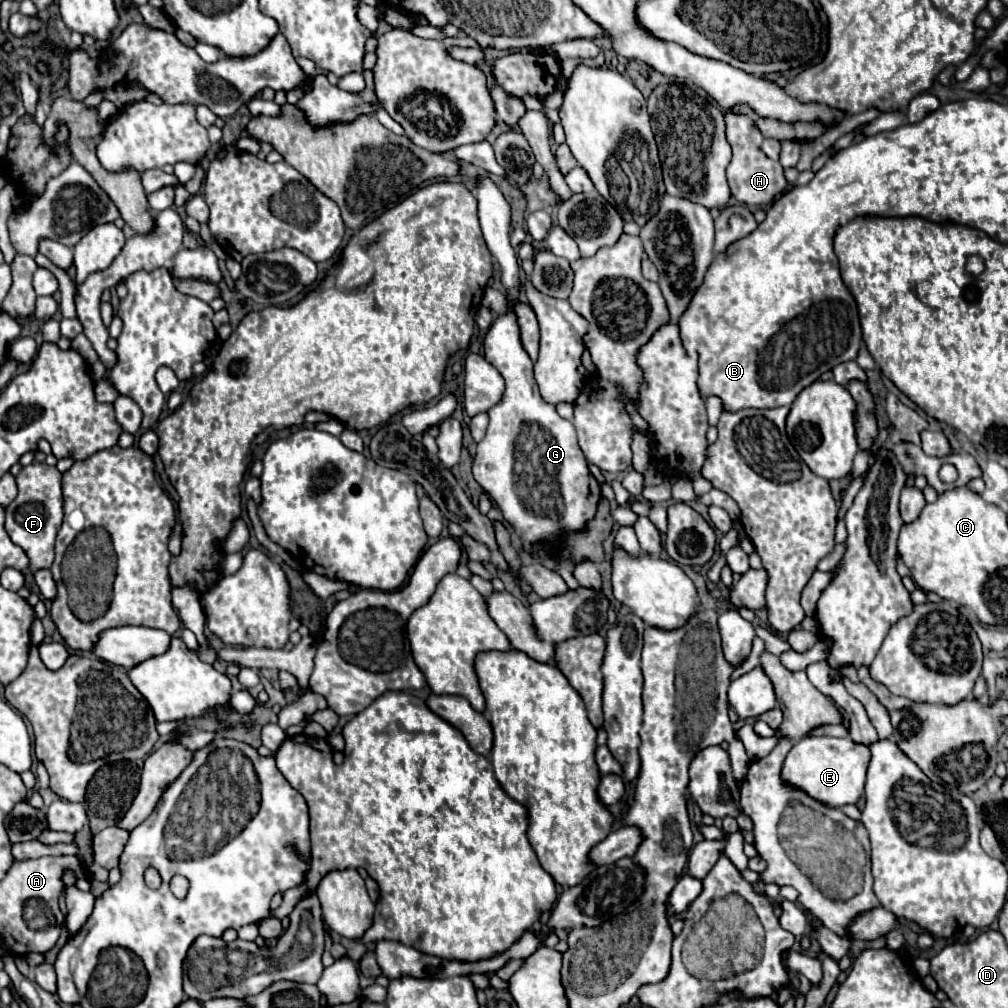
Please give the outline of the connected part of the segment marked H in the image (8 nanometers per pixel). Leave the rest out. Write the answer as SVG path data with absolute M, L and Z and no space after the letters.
M728 112L726 114L726 134L728 134L728 142L732 146L732 160L726 170L732 196L750 208L760 208L760 206L772 202L778 194L782 194L786 190L788 182L784 178L784 170L782 170L780 162L774 162L774 160L766 158L764 152L760 152L760 144L764 138L758 132L758 128L754 128L754 122L748 116L734 116L732 112Z

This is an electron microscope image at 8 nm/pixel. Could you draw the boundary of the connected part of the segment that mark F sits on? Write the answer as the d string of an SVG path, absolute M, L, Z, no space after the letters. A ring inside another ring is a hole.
M32 462L30 466L24 466L16 476L18 496L6 506L4 528L10 540L26 552L32 570L50 568L54 562L54 540L64 516L60 480L62 474L54 466L48 466L44 462Z

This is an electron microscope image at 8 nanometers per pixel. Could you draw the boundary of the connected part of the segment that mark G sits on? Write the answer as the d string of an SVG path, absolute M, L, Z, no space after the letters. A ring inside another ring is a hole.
M512 310L498 316L498 320L490 326L484 338L484 356L504 376L506 392L502 402L488 410L490 424L474 456L474 478L496 500L504 520L520 534L524 542L530 542L540 554L554 554L560 550L560 538L564 534L584 532L586 524L596 516L596 508L602 498L600 484L590 474L572 422L560 418L556 408L542 400L532 374L532 360L526 356L526 350L520 344L520 328Z

